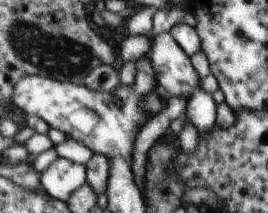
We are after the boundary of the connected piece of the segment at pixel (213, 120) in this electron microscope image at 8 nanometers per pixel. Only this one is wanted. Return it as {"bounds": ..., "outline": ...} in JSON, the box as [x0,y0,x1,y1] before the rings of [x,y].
{"bounds":[186,88,219,135],"outline":[[[201,88],[190,98],[186,117],[200,128],[202,135],[208,135],[218,126],[217,112],[219,106],[215,96]]]}

